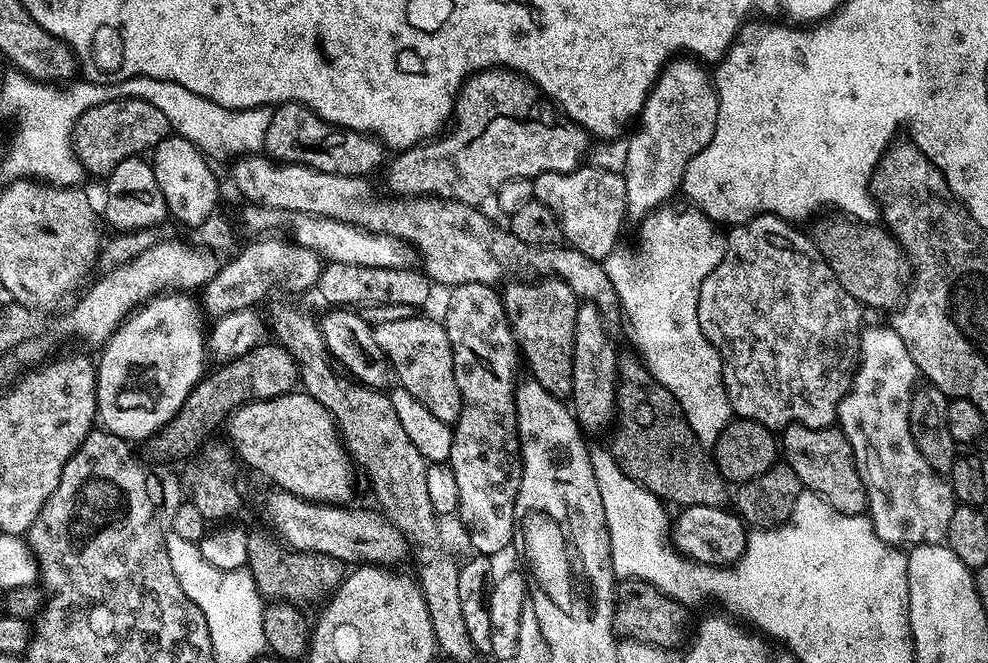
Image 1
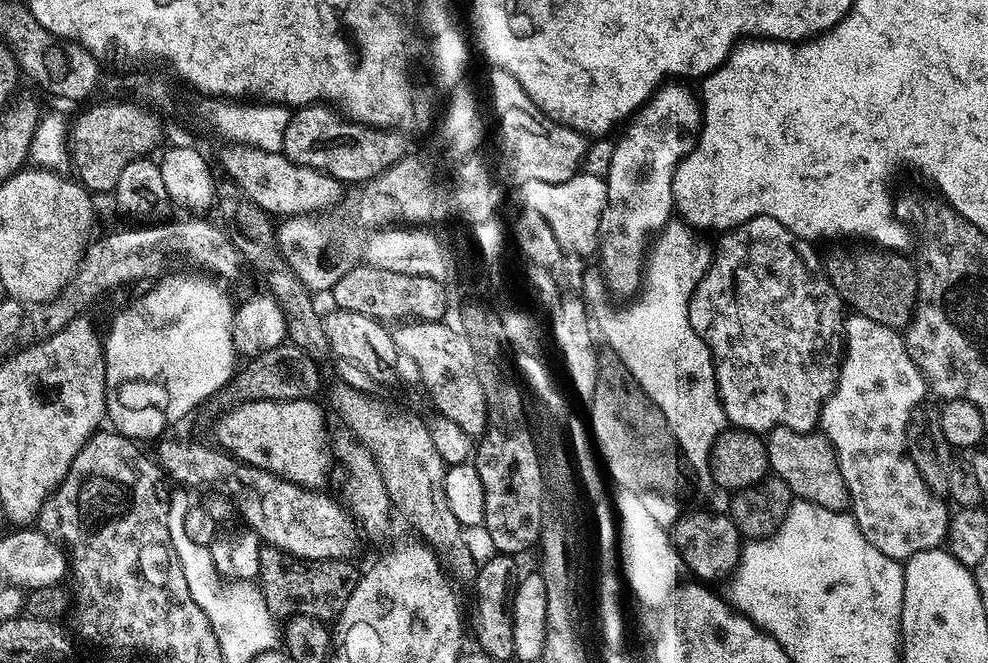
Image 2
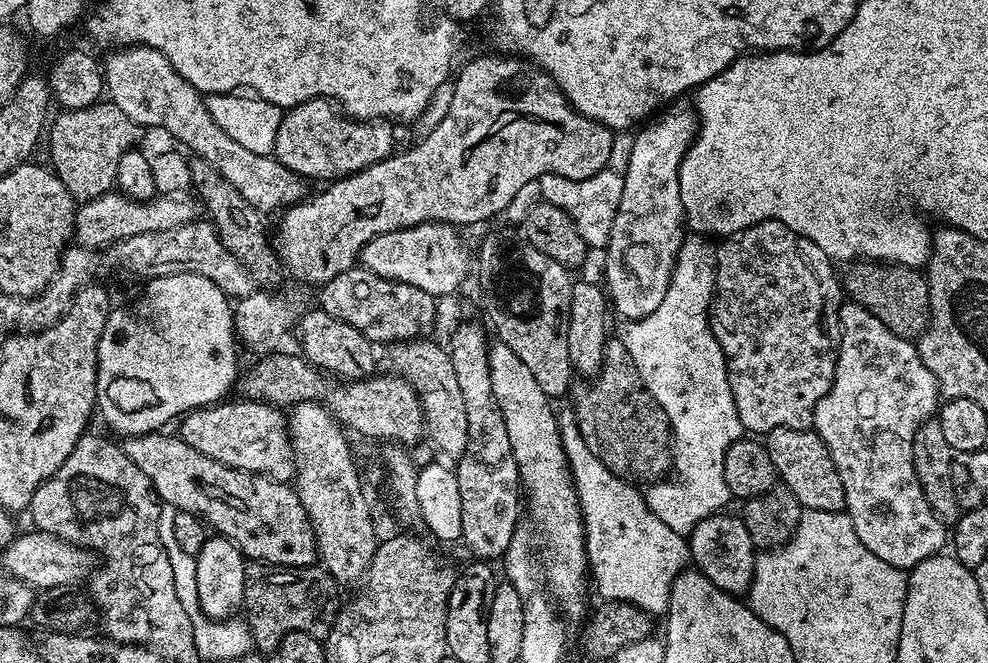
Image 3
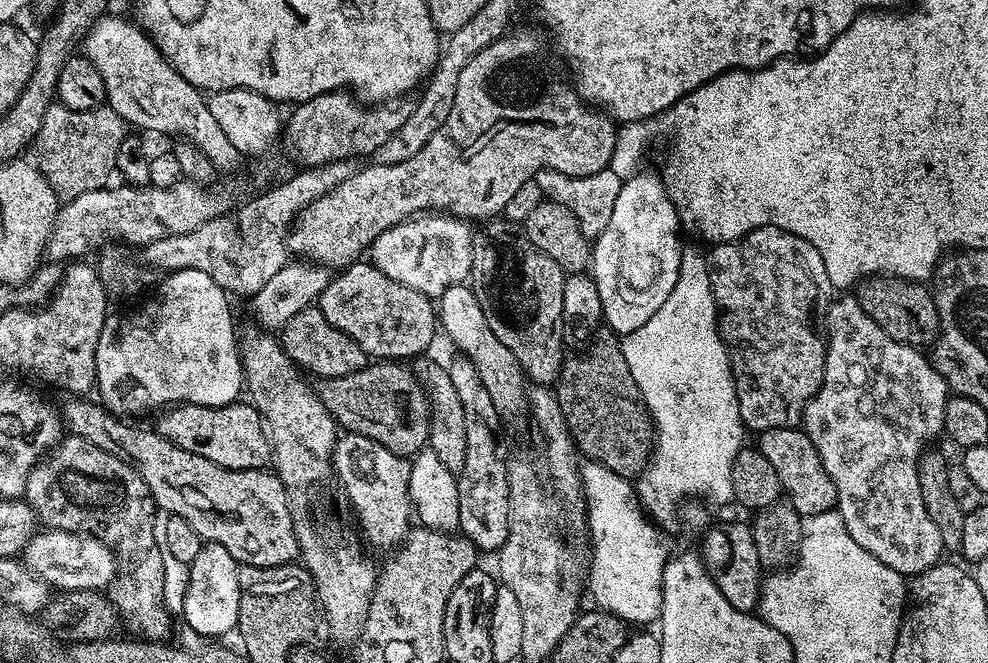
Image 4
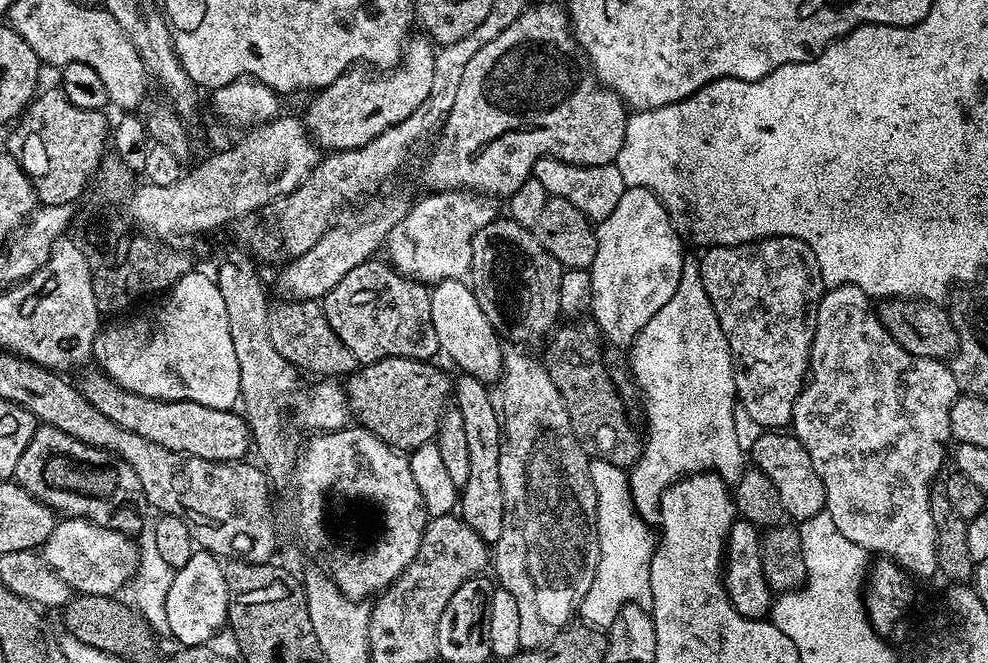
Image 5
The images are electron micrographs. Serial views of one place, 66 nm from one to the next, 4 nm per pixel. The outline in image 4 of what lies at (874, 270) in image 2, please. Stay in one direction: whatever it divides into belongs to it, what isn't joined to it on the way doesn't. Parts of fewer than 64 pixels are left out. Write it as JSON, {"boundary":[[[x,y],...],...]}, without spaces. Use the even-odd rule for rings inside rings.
{"boundary":[[[868,278],[855,289],[854,295],[862,310],[870,314],[870,318],[874,318],[874,322],[878,322],[878,326],[882,326],[882,330],[886,330],[886,334],[894,338],[894,342],[924,350],[935,345],[940,334],[936,297],[924,288],[927,287],[923,283],[914,280]]]}

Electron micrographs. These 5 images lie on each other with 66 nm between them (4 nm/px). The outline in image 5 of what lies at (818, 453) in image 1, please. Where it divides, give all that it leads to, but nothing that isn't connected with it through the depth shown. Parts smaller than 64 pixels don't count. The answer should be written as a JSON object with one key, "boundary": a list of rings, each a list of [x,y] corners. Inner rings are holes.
{"boundary":[[[780,430],[761,431],[751,446],[750,460],[762,474],[766,474],[766,478],[770,478],[770,482],[774,482],[784,511],[789,517],[793,516],[793,521],[803,522],[825,511],[826,486],[822,486],[822,478],[818,478],[818,470],[814,470],[806,446],[798,442],[795,434],[785,434]]]}

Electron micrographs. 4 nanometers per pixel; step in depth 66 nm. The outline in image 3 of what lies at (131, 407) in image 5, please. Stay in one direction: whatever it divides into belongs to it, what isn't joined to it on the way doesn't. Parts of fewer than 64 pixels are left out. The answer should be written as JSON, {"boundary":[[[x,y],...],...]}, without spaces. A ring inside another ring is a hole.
{"boundary":[[[241,399],[240,404],[228,404],[220,402],[215,406],[205,406],[195,409],[179,421],[178,435],[185,440],[194,450],[206,454],[227,465],[228,468],[244,468],[247,472],[261,474],[275,473],[275,468],[284,464],[284,455],[290,452],[290,435],[286,427],[286,420],[280,417],[281,409],[267,402]]]}

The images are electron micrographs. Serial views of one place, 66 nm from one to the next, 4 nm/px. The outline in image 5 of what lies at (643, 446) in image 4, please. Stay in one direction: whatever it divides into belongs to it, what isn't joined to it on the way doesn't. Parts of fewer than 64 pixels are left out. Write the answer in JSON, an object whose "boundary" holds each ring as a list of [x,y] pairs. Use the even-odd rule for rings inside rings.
{"boundary":[[[572,318],[568,322],[561,323],[547,337],[548,349],[542,355],[543,366],[554,386],[558,386],[558,394],[562,394],[562,402],[570,414],[570,426],[589,457],[631,469],[642,455],[642,436],[632,429],[624,413],[624,404],[600,361],[600,328],[591,318]]]}

